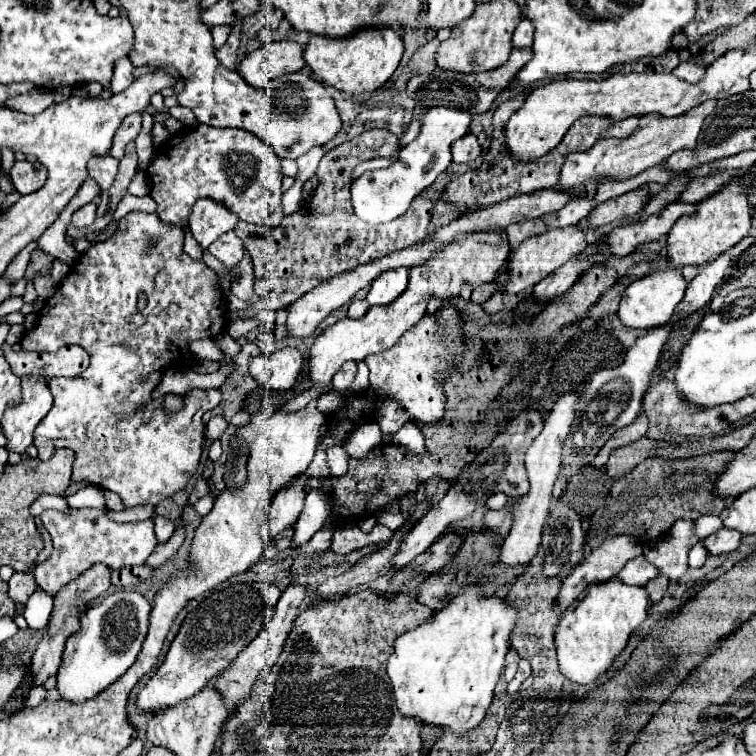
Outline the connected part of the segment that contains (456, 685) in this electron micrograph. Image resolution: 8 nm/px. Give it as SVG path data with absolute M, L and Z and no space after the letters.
M478 580L460 586L460 592L444 608L434 610L432 618L396 638L394 652L388 658L388 676L392 680L398 710L426 724L446 726L458 734L468 734L480 724L492 702L494 686L504 670L506 654L510 650L510 634L514 624L516 608L512 608L506 598L486 596Z

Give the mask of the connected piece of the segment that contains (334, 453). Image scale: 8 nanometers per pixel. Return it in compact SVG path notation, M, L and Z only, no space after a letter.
M332 446L328 448L328 466L332 476L344 476L348 472L348 452L342 446Z

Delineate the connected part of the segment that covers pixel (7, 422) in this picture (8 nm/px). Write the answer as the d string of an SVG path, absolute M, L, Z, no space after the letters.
M44 376L22 378L22 400L12 408L6 408L2 418L2 430L8 438L6 448L24 454L34 440L34 428L52 408L52 394Z

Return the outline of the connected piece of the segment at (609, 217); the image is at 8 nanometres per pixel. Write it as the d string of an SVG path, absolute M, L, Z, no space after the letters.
M648 184L632 190L632 192L626 192L618 198L610 198L602 204L598 204L590 216L592 224L594 226L604 226L604 224L610 224L610 222L616 222L616 220L628 220L628 218L634 218L642 212L646 200L648 200Z

